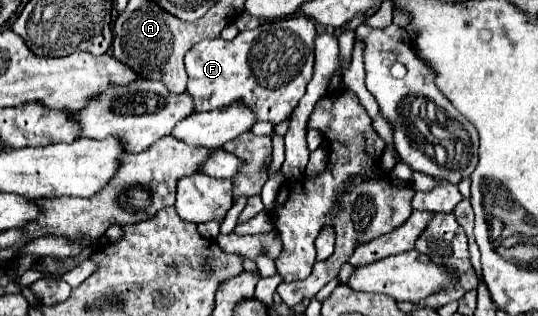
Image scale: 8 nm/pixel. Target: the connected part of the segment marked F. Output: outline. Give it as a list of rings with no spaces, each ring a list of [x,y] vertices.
[[[292,16],[276,22],[264,22],[254,30],[240,32],[234,40],[206,40],[198,42],[194,46],[184,62],[186,62],[186,72],[188,72],[188,92],[192,94],[198,110],[216,110],[222,106],[230,106],[236,100],[246,102],[256,114],[258,120],[270,120],[274,124],[282,122],[292,114],[296,104],[300,102],[302,94],[306,92],[306,86],[312,78],[314,70],[314,38],[316,38],[316,24],[314,20],[306,16]]]

